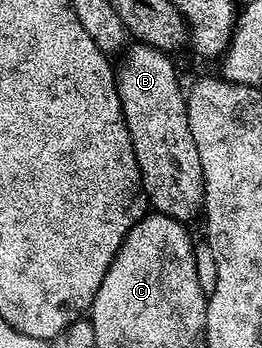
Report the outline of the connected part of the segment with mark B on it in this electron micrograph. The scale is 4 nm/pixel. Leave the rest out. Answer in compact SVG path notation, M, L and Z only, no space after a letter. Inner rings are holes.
M132 43L122 53L123 61L117 64L117 87L121 98L121 110L133 142L133 154L141 174L143 192L147 203L154 211L165 214L174 220L191 222L203 211L203 171L197 146L193 143L193 133L189 131L187 117L187 97L184 85L179 85L179 76L175 73L175 64L170 55L147 44Z

